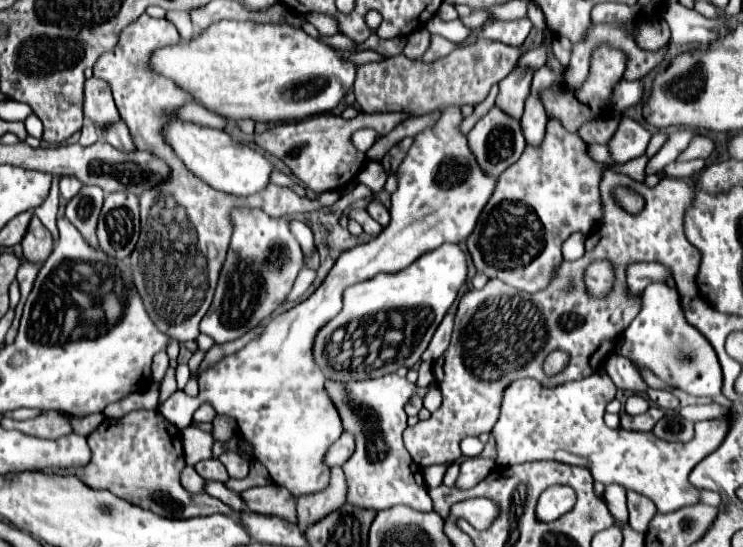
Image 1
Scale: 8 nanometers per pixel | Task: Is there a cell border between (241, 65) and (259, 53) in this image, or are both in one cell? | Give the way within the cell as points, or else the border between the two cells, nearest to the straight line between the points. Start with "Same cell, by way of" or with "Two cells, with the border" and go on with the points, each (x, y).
Same cell, by way of (250, 59)

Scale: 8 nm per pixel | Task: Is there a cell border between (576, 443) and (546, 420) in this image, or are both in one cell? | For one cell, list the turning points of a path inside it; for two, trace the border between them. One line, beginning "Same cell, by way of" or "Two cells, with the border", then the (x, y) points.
Same cell, by way of (580, 445), (573, 449)

